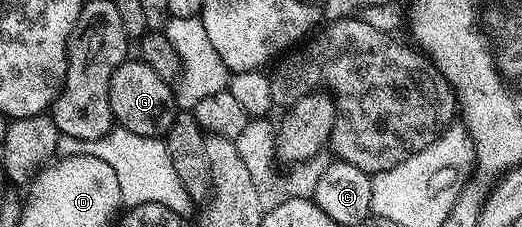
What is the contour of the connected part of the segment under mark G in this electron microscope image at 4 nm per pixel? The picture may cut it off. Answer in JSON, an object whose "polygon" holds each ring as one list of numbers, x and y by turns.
{"polygon":[[129,57,125,59,118,69,110,77,110,109,113,120,119,126,129,130,130,133,141,134,142,137,157,138,167,136,170,125,174,125,178,108,176,105,176,92,173,84,169,80,158,77,150,65,146,65,139,57]]}

